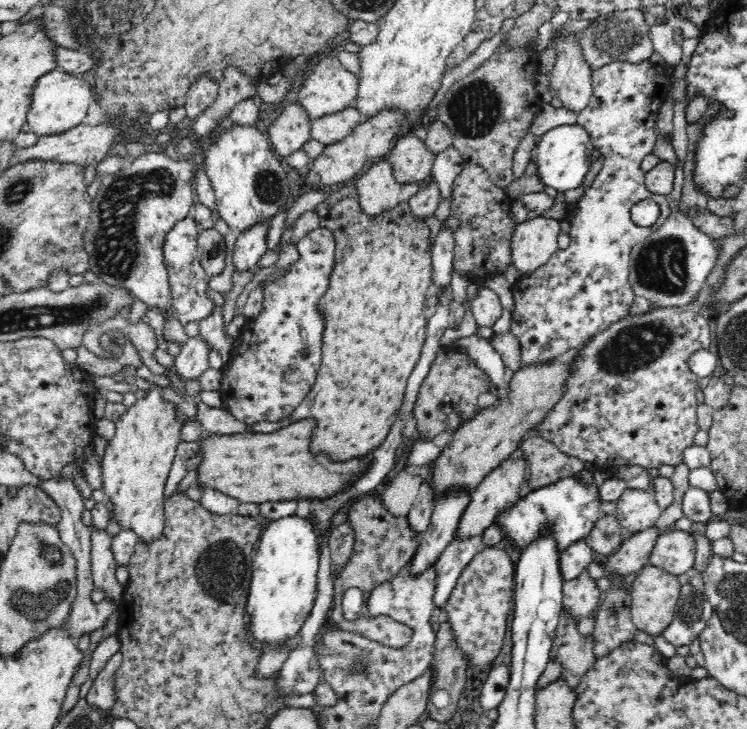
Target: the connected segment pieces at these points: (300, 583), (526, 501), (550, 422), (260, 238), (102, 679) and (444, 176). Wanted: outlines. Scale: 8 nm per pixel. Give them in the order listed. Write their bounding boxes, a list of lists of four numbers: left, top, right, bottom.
[[247,515,321,645],[494,476,603,554],[532,307,712,472],[232,219,270,270],[86,652,122,710],[431,144,463,201]]

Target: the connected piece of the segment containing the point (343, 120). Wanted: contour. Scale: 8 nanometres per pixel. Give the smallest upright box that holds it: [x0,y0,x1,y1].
[311,106,364,145]

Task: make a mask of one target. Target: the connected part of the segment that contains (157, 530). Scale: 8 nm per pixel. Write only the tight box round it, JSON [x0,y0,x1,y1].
[101,384,182,544]

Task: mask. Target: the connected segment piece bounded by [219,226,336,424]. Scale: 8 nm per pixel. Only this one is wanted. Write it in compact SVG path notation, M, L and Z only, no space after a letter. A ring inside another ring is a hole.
M320 226L308 232L296 245L298 260L289 266L282 278L265 287L260 314L252 322L250 333L238 338L234 345L235 352L226 364L226 369L222 371L223 378L219 387L222 404L230 414L244 424L274 423L289 416L312 390L322 364L324 317L318 309L318 302L330 288L330 274L336 266L336 239L330 229ZM288 369L298 369L299 375L292 382L286 382L283 377Z

